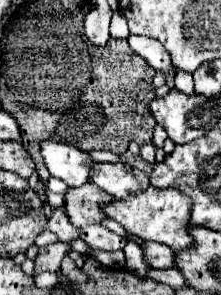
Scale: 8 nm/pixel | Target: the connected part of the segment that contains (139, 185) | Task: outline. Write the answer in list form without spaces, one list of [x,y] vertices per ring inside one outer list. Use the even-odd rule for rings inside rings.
[[[96,163],[92,167],[90,183],[98,185],[112,197],[126,197],[128,193],[140,193],[150,185],[150,179],[140,169],[126,169],[122,163]]]

